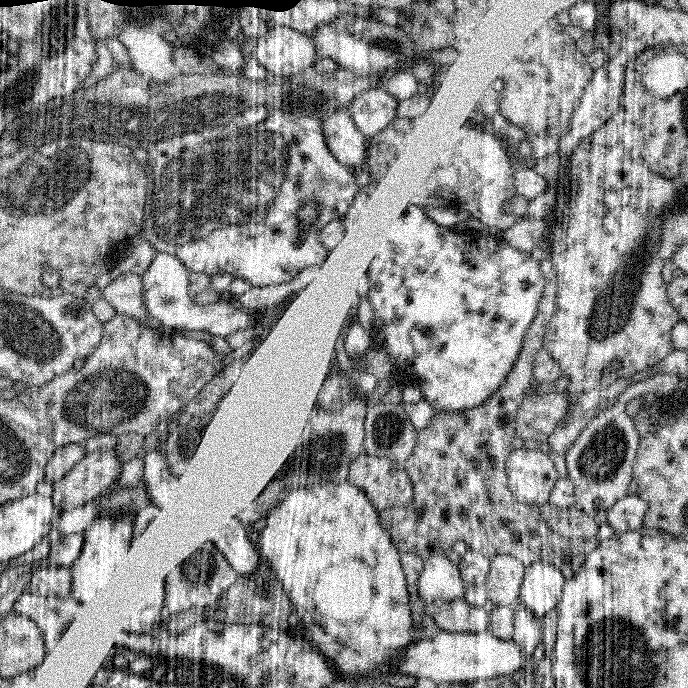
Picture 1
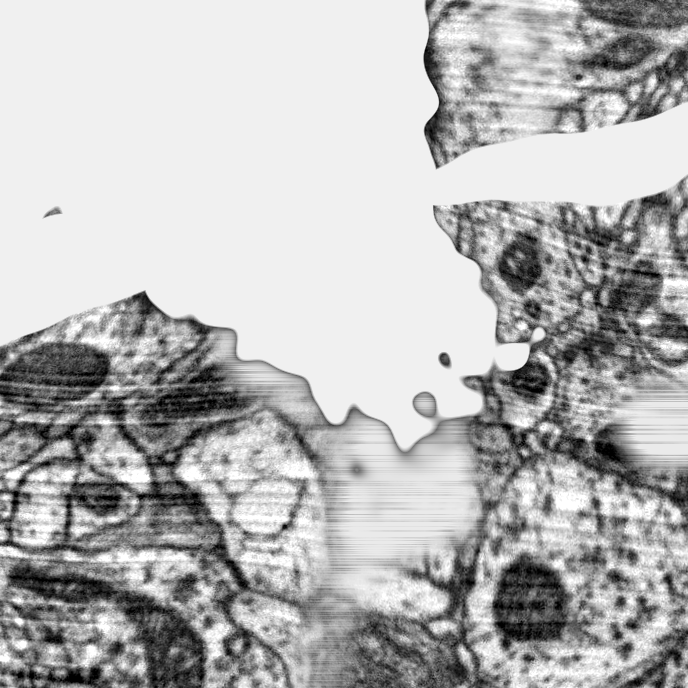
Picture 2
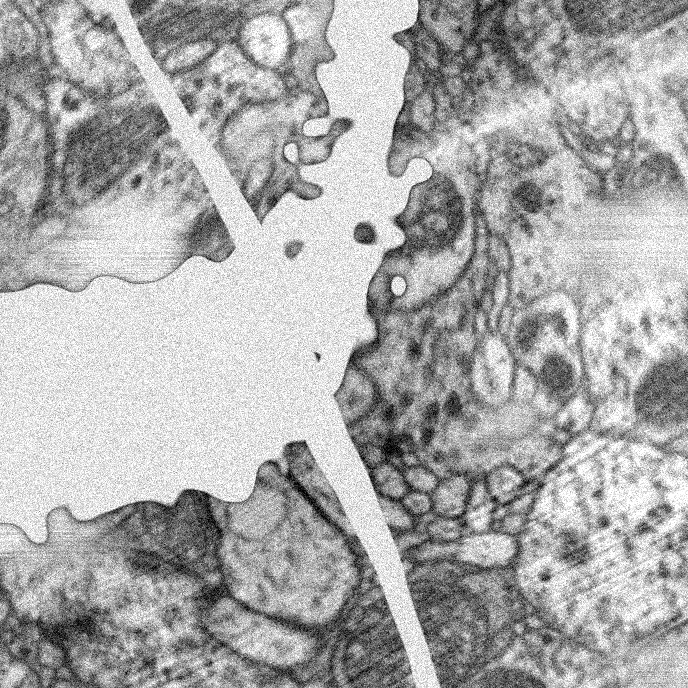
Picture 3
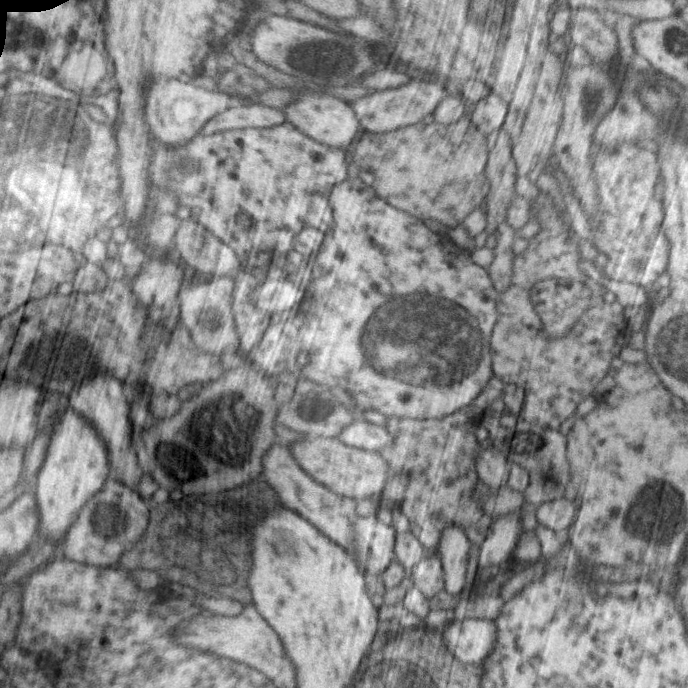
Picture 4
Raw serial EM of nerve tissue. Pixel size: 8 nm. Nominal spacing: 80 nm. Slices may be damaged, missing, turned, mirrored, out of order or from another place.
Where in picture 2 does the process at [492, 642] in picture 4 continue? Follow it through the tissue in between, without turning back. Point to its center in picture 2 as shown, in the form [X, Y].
[387, 591]

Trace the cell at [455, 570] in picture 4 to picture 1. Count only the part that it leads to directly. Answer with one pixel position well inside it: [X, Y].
[526, 627]

